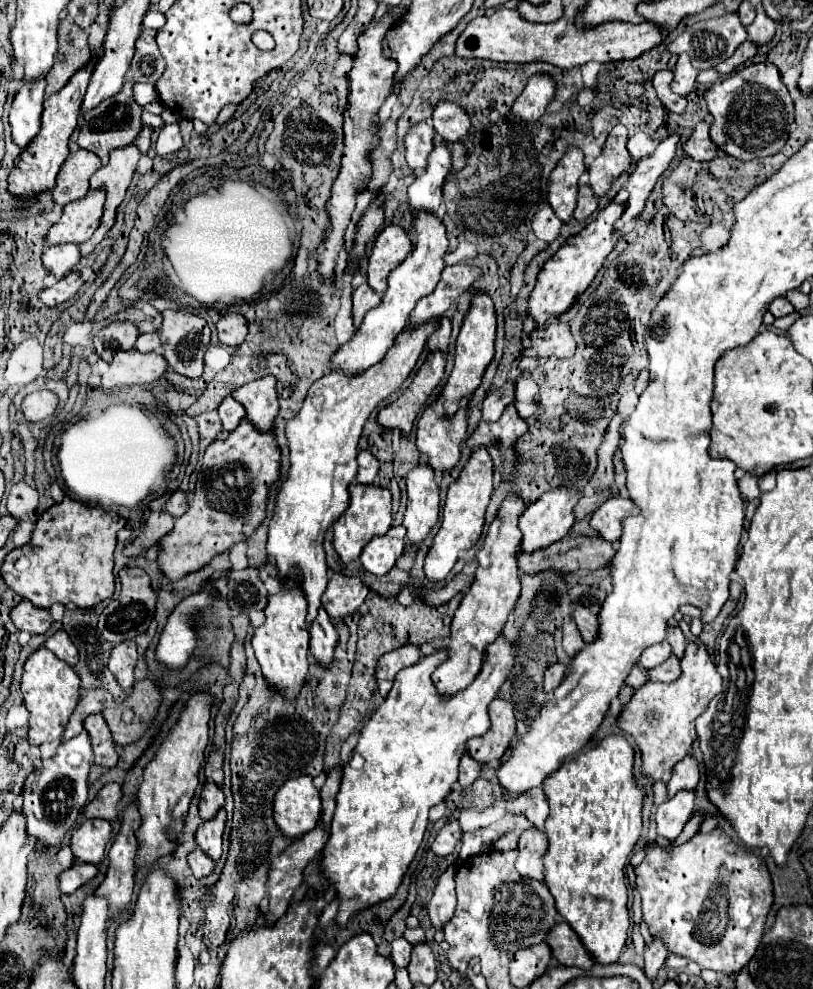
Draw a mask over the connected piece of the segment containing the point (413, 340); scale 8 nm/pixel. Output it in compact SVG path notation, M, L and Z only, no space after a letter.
M465 263L447 265L441 271L441 279L435 291L419 299L417 307L411 311L411 317L407 323L409 327L417 327L417 329L401 331L395 345L385 353L385 357L361 375L345 377L341 375L339 369L335 369L329 375L323 375L321 379L317 379L309 387L301 411L285 425L291 465L287 471L287 481L279 485L279 493L275 497L273 519L269 521L267 551L269 555L275 557L279 575L285 577L291 567L299 567L303 571L305 581L301 587L309 601L307 625L311 625L311 621L315 619L317 609L321 605L321 595L327 585L327 563L325 563L325 551L323 551L325 533L339 519L339 515L343 515L343 511L349 507L347 489L357 475L355 459L357 459L357 443L359 443L361 429L367 417L371 415L371 411L377 405L381 405L391 393L395 393L413 371L417 357L425 347L427 337L431 335L431 331L435 331L437 317L445 315L451 309L455 297L467 291L479 275L481 275L479 267L471 267Z

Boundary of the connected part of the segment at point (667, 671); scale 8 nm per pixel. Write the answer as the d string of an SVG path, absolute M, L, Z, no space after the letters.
M671 655L665 663L661 663L659 667L653 667L647 671L647 677L651 681L663 681L663 683L669 683L673 679L677 679L681 675L681 669L679 669L679 659L675 655Z

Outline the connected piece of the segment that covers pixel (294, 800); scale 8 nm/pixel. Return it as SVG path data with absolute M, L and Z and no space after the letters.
M303 775L289 779L283 787L279 787L275 793L273 815L283 835L291 839L299 839L311 831L321 817L321 797L313 779Z

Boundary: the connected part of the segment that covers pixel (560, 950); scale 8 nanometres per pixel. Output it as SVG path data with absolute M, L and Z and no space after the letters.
M555 923L555 927L549 931L545 941L553 957L561 965L579 967L579 969L591 969L595 965L591 955L585 951L583 943L579 941L579 937L575 935L575 931L571 931L567 923Z

